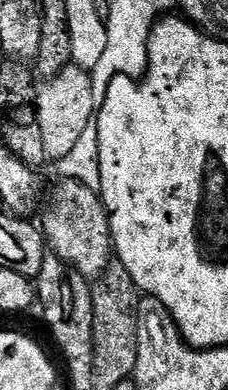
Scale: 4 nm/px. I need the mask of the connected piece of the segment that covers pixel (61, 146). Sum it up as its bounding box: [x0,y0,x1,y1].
[37,66,96,162]

